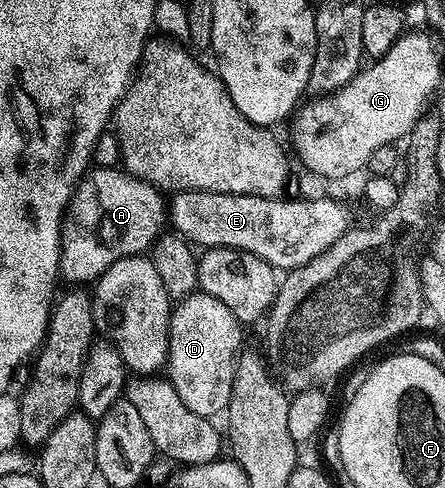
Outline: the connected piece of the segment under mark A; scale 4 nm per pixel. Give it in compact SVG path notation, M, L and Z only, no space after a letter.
M122 167L91 168L74 190L62 220L62 250L58 264L61 280L70 281L66 283L97 281L112 263L145 254L167 225L168 201L163 190L133 177Z

